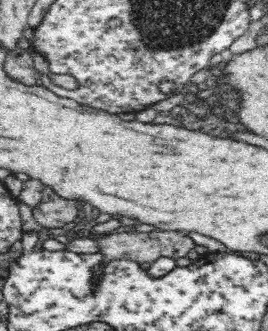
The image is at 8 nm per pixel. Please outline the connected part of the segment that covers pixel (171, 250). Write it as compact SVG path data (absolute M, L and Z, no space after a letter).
M154 231L149 234L112 232L96 241L97 250L105 262L132 260L146 266L158 258L173 260L187 256L195 248L189 235L181 232Z

